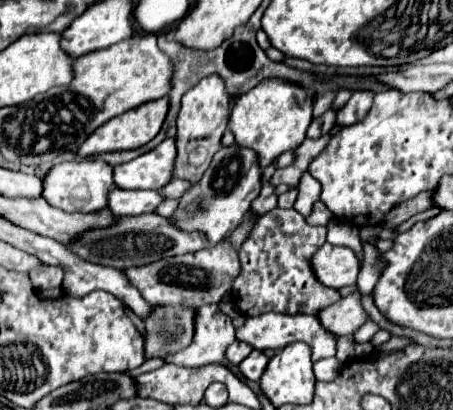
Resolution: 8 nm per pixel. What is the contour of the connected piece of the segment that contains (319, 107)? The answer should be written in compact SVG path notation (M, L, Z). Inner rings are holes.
M327 91L323 95L317 95L315 99L315 107L313 107L313 117L319 117L323 115L329 107L331 107L331 101L335 99L335 91Z

